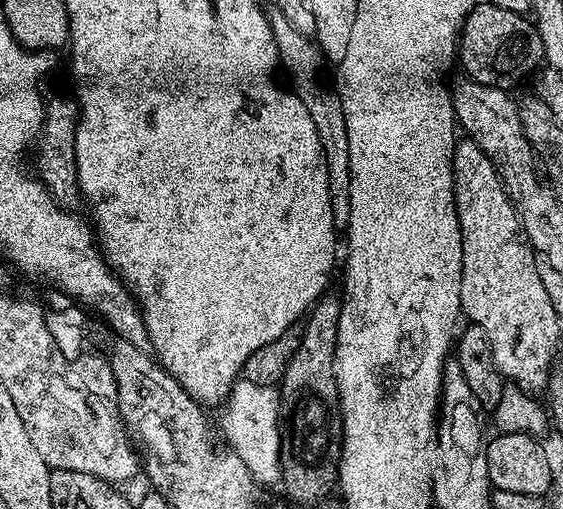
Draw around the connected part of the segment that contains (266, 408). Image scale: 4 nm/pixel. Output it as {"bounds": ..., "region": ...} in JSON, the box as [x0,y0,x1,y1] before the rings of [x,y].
{"bounds":[221,381,283,484],"region":[[[244,381],[234,383],[228,399],[223,404],[225,416],[221,419],[221,429],[225,433],[228,446],[247,465],[247,469],[257,478],[258,484],[276,484],[281,478],[281,437],[283,416],[281,397],[277,387],[251,385]]]}

